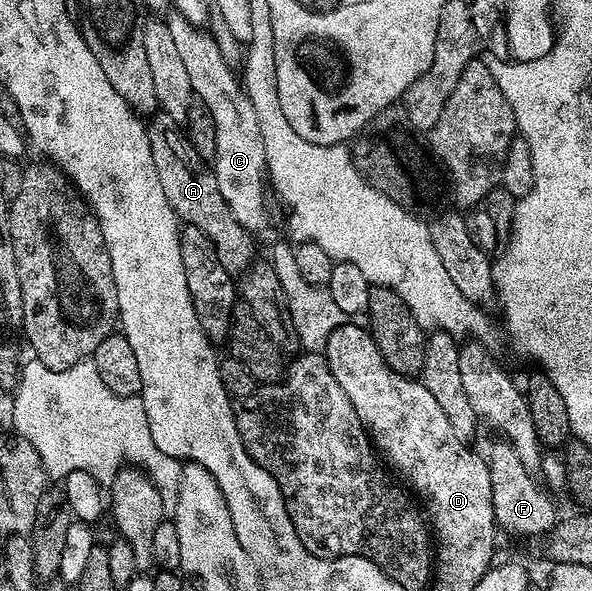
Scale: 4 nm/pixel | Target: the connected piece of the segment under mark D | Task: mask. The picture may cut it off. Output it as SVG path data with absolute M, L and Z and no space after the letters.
M348 321L333 329L325 348L327 364L332 377L345 389L357 417L363 422L369 438L380 452L387 454L387 459L399 470L399 475L419 494L418 502L427 506L426 518L433 532L434 542L442 551L497 551L497 524L493 513L493 489L489 485L487 460L482 454L471 448L464 440L453 433L441 405L437 405L433 393L425 389L418 378L398 375L381 357L373 341L370 330L358 327L358 322Z

